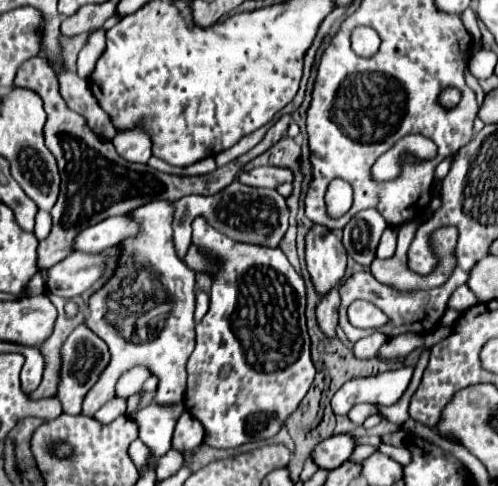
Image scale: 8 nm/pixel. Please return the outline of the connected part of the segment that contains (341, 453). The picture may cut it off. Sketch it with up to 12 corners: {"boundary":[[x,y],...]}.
{"boundary":[[333,435],[317,445],[313,459],[337,469],[351,457],[353,435]]}

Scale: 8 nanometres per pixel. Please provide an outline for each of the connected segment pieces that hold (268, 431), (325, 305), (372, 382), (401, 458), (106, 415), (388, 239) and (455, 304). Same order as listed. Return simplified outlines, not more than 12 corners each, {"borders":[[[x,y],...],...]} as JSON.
{"borders":[[[203,217],[219,259],[187,361],[205,445],[275,437],[315,367],[281,249]],[[339,291],[319,301],[317,323],[329,337],[337,337]],[[413,367],[347,381],[331,399],[335,415],[353,405],[393,405],[407,391]],[[379,445],[379,451],[399,461],[401,465],[411,463],[407,447]],[[113,397],[95,413],[99,423],[125,415],[127,403]],[[387,227],[377,247],[379,259],[393,257],[397,229]],[[461,285],[449,299],[449,307],[463,313],[477,303],[467,285]]]}

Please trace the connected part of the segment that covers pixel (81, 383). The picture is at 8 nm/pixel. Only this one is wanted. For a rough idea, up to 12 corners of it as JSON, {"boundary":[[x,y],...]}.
{"boundary":[[79,325],[61,347],[57,397],[81,413],[103,373],[103,341]]}

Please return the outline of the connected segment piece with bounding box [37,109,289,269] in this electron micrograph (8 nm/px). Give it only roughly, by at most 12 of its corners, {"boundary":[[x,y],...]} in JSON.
{"boundary":[[283,115],[251,151],[211,175],[125,161],[85,119],[45,125],[61,173],[39,269],[75,235],[145,203],[215,195],[275,145]]}

